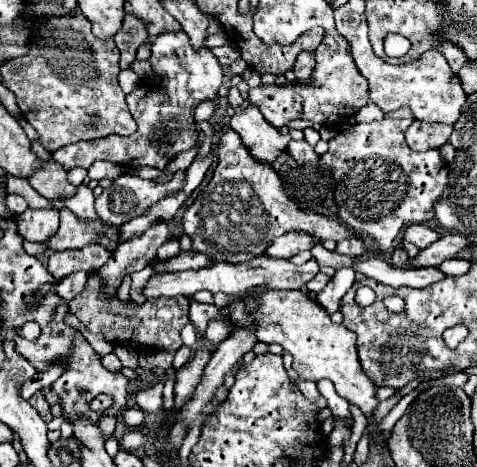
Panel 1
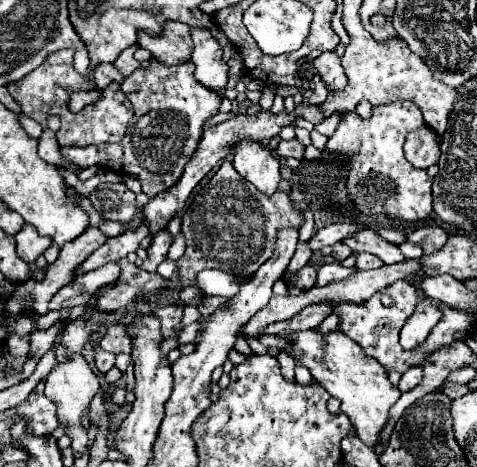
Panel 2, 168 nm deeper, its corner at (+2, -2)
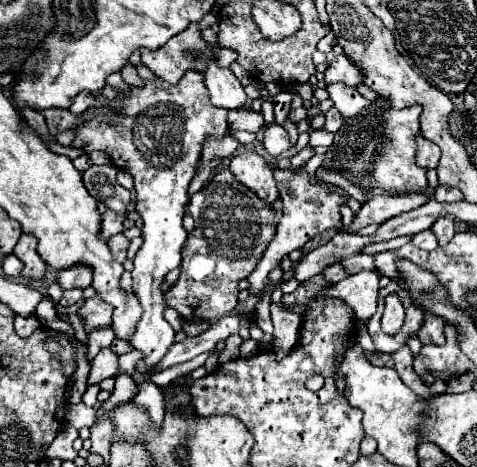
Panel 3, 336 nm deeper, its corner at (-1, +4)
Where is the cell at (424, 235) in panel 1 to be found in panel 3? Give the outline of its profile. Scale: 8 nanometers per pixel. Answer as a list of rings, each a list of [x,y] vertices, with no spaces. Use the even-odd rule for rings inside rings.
[[[441,216],[433,226],[431,226],[433,234],[439,240],[439,246],[447,246],[447,242],[451,242],[451,238],[455,236],[455,218],[453,216]]]

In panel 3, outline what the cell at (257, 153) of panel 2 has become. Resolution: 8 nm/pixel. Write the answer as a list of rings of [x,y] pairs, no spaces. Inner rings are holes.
[[[239,152],[231,158],[229,170],[235,174],[235,178],[245,184],[249,190],[253,190],[259,198],[267,202],[275,202],[279,198],[277,182],[273,176],[275,166],[269,164],[261,154],[257,152]]]

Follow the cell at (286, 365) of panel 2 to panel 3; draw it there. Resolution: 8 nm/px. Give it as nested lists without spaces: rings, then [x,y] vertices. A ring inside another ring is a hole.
[[[271,304],[271,320],[275,326],[273,332],[273,354],[277,358],[287,356],[299,340],[301,316],[295,312],[287,312],[277,304]]]

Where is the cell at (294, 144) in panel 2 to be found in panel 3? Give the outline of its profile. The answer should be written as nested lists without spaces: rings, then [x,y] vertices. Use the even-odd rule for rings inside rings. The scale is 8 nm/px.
[[[271,124],[271,126],[267,126],[267,130],[265,130],[265,138],[263,138],[263,144],[265,144],[267,152],[269,152],[271,156],[275,156],[275,158],[277,158],[279,154],[283,154],[285,150],[293,148],[287,130],[285,130],[283,126],[279,126],[279,124]]]

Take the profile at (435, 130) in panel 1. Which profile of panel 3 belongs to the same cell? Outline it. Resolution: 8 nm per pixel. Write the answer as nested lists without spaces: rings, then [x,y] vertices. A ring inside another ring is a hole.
[[[417,134],[415,138],[417,138],[417,164],[421,168],[437,168],[437,162],[441,156],[439,146],[433,144],[431,140],[423,138],[421,134]]]

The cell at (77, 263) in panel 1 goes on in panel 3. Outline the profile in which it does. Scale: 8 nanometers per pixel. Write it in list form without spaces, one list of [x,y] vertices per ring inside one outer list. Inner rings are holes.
[[[107,210],[101,220],[101,236],[99,238],[109,240],[111,236],[123,232],[123,218],[125,218],[125,214],[117,214],[113,210]]]

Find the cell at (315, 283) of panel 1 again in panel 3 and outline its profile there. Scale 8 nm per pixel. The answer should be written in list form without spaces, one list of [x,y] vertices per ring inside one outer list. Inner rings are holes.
[[[355,254],[355,256],[351,256],[351,258],[345,258],[343,262],[339,262],[341,266],[343,266],[343,270],[347,272],[347,274],[355,274],[355,272],[359,272],[359,270],[373,270],[375,266],[373,266],[373,256],[367,256],[367,254]]]

